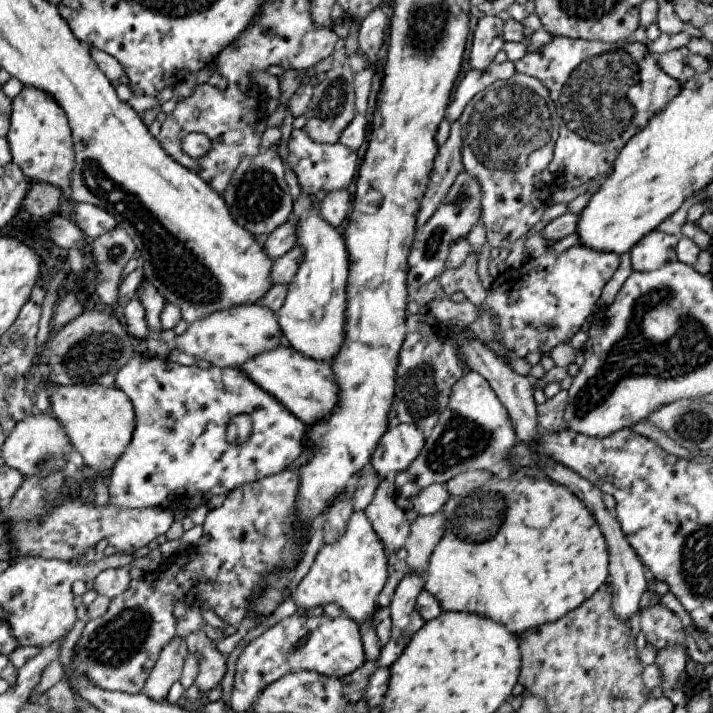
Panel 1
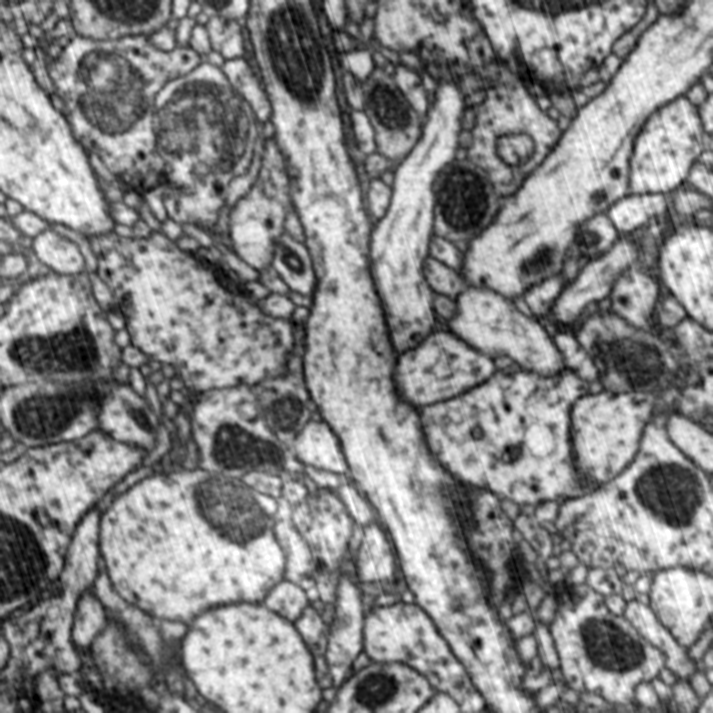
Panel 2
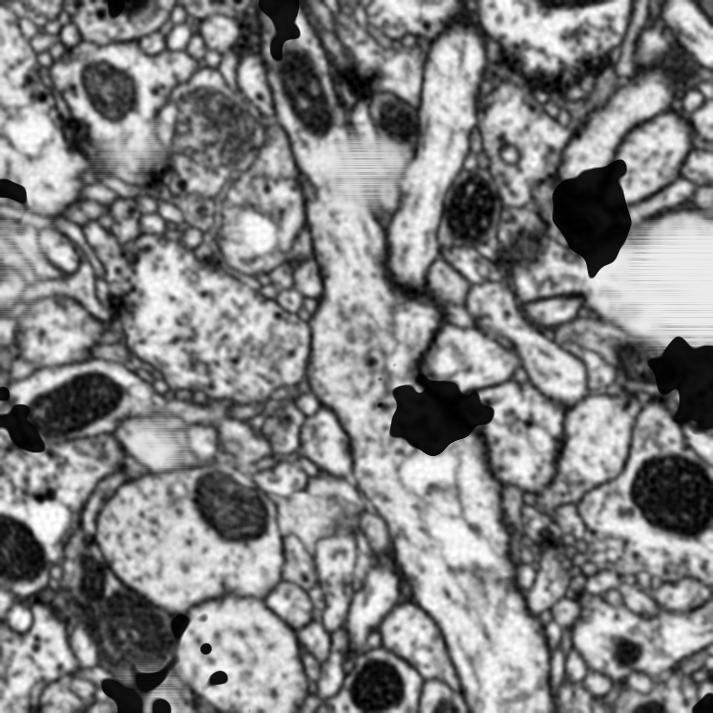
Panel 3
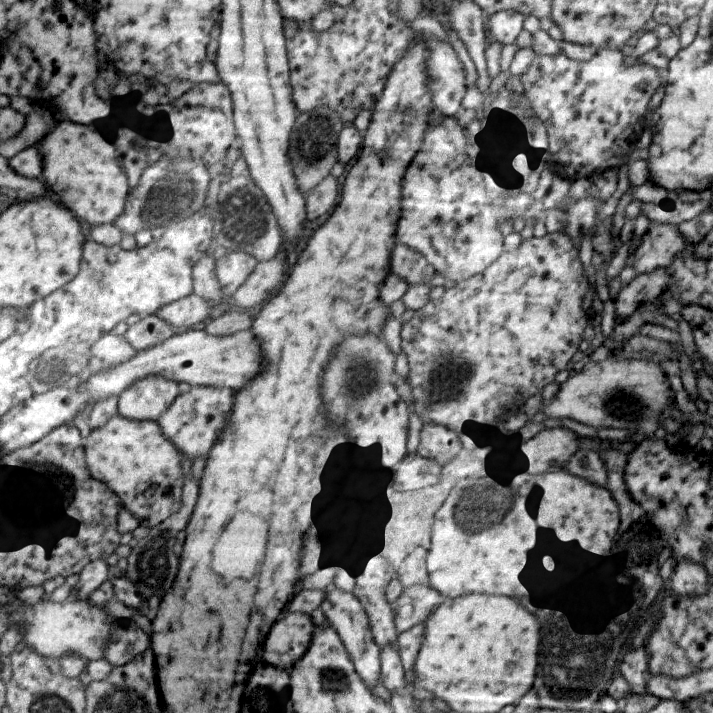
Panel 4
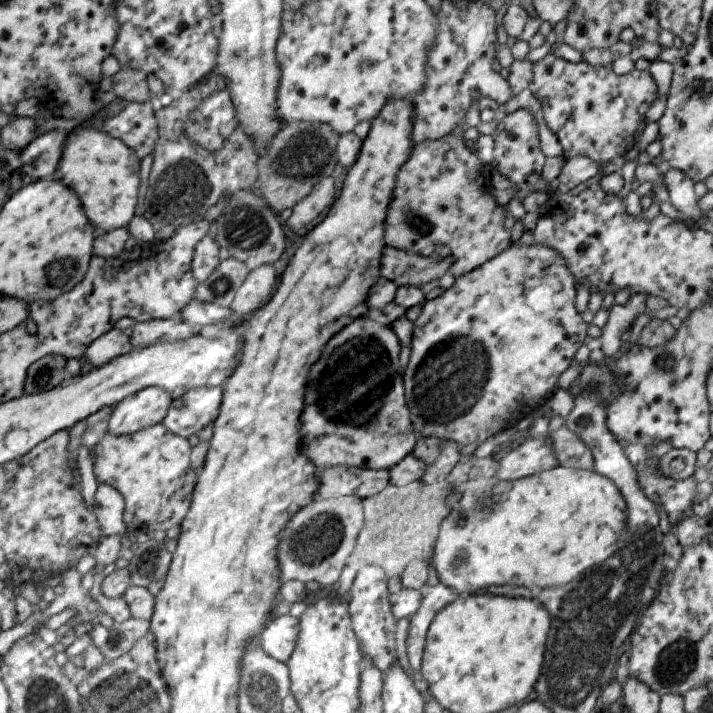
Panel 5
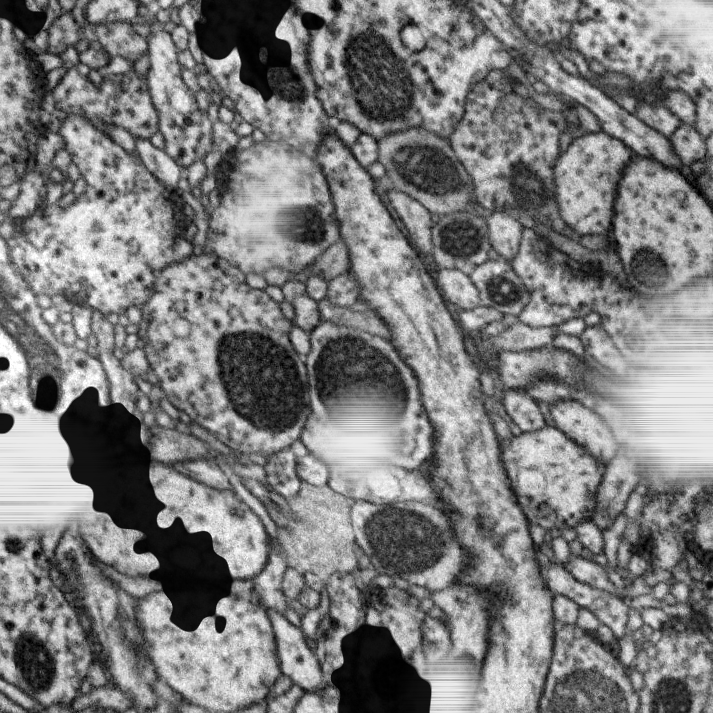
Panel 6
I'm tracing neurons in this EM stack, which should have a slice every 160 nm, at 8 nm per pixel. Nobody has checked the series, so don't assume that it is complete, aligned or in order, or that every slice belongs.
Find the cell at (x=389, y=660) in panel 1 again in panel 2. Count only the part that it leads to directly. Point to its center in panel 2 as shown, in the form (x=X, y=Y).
(x=314, y=633)

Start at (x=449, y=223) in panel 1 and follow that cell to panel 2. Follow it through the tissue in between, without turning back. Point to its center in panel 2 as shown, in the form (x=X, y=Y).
(x=292, y=263)

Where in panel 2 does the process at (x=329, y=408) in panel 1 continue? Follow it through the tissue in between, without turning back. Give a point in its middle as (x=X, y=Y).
(x=443, y=367)

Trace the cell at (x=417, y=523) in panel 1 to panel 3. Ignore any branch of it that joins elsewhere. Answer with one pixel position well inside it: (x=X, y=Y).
(x=299, y=569)

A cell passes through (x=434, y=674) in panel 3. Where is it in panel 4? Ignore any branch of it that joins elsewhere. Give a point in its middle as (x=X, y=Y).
(x=288, y=641)

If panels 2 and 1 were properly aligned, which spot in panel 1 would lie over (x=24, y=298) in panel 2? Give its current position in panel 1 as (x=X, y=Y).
(x=688, y=298)

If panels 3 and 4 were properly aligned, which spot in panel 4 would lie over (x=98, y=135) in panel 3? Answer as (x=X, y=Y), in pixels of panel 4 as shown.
(x=614, y=135)

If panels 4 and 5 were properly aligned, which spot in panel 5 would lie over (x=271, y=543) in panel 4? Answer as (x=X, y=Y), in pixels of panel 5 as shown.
(x=271, y=543)

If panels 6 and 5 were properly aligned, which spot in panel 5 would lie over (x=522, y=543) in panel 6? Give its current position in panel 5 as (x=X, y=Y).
(x=190, y=543)

